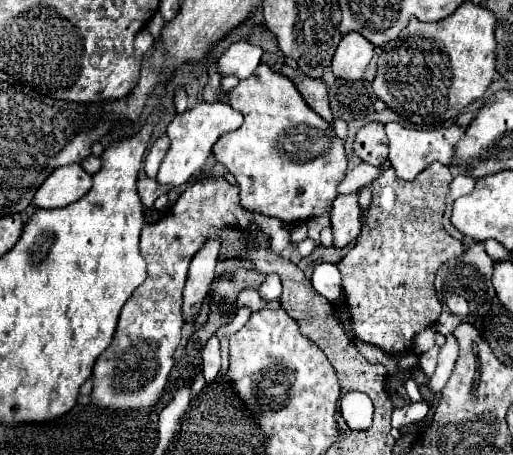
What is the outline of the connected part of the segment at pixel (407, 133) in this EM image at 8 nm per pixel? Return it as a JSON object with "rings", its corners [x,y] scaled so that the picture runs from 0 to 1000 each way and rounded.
{"rings":[[[756,270],[752,275],[752,297],[756,297],[756,310],[760,310],[756,349],[760,349],[760,358],[772,371],[772,385],[780,393],[803,398],[819,376],[827,376],[846,354],[877,363],[877,354],[885,349],[885,319],[901,305],[904,292],[908,292],[908,279],[901,279],[901,275],[809,284],[805,279],[784,279],[780,270]]]}

